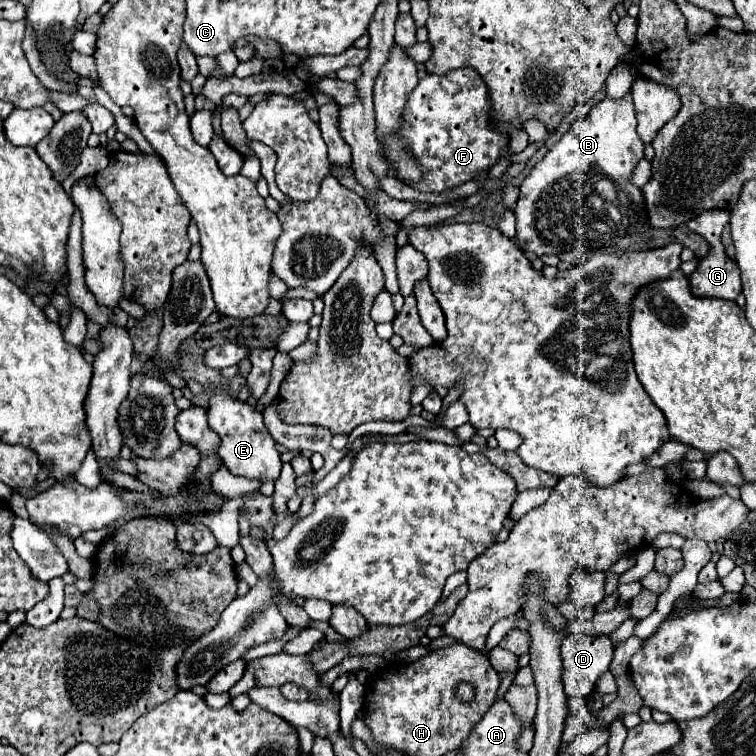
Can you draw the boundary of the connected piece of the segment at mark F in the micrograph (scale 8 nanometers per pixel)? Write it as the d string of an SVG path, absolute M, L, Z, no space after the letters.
M463 67L445 75L427 75L409 95L405 109L405 123L399 135L411 143L423 169L423 179L411 185L413 189L441 193L471 181L479 171L493 167L509 147L507 135L491 131L491 101L475 69Z

